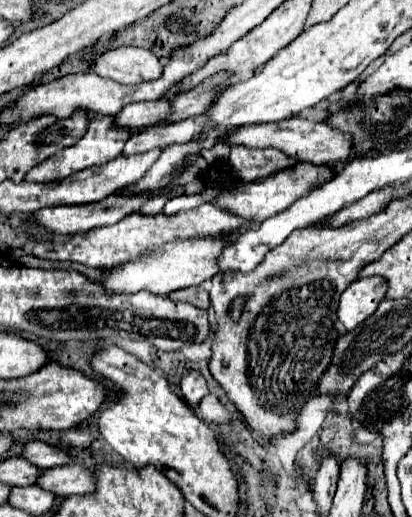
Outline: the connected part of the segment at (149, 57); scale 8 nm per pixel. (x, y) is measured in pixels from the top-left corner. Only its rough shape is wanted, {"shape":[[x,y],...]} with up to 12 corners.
{"shape":[[146,48],[104,52],[98,76],[120,84],[158,78],[162,62]]}

